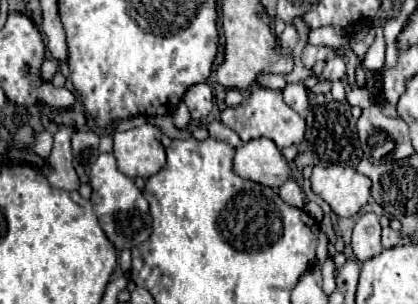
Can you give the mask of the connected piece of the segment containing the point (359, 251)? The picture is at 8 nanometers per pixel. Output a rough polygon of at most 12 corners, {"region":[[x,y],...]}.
{"region":[[365,213],[353,227],[351,247],[361,263],[383,251],[381,225]]}

